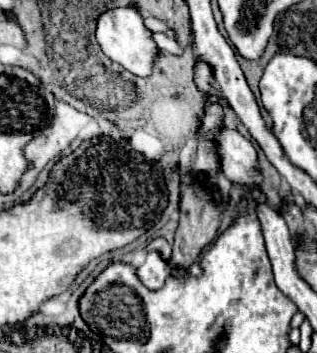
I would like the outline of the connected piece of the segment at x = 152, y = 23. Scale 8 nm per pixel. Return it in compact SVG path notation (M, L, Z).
M142 17L142 18L145 26L151 31L162 32L170 38L175 37L175 32L169 27L167 27L167 25L165 25L165 23L163 23L162 21L155 18L146 18L146 17Z

